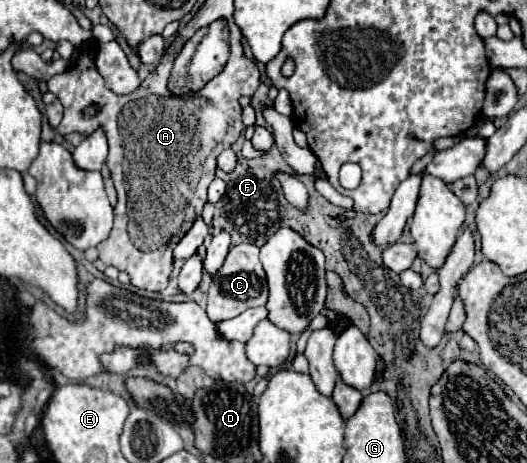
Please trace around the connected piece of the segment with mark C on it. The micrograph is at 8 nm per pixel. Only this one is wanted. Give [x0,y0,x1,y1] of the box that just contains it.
[206,243,268,323]

